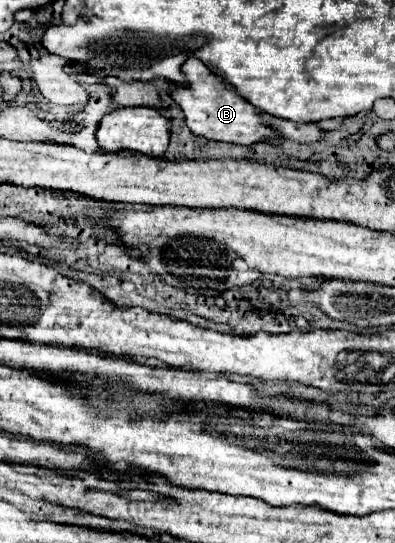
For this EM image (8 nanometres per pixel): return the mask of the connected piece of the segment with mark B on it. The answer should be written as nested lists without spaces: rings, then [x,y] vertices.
[[[189,56],[181,64],[181,72],[187,78],[185,86],[173,84],[173,90],[169,96],[179,104],[179,108],[185,112],[187,126],[193,134],[211,138],[211,140],[221,140],[221,142],[235,142],[235,144],[255,144],[263,138],[273,138],[271,126],[265,124],[261,114],[257,112],[255,106],[251,106],[247,100],[243,100],[231,86],[225,84],[217,74],[213,74],[199,58]]]

